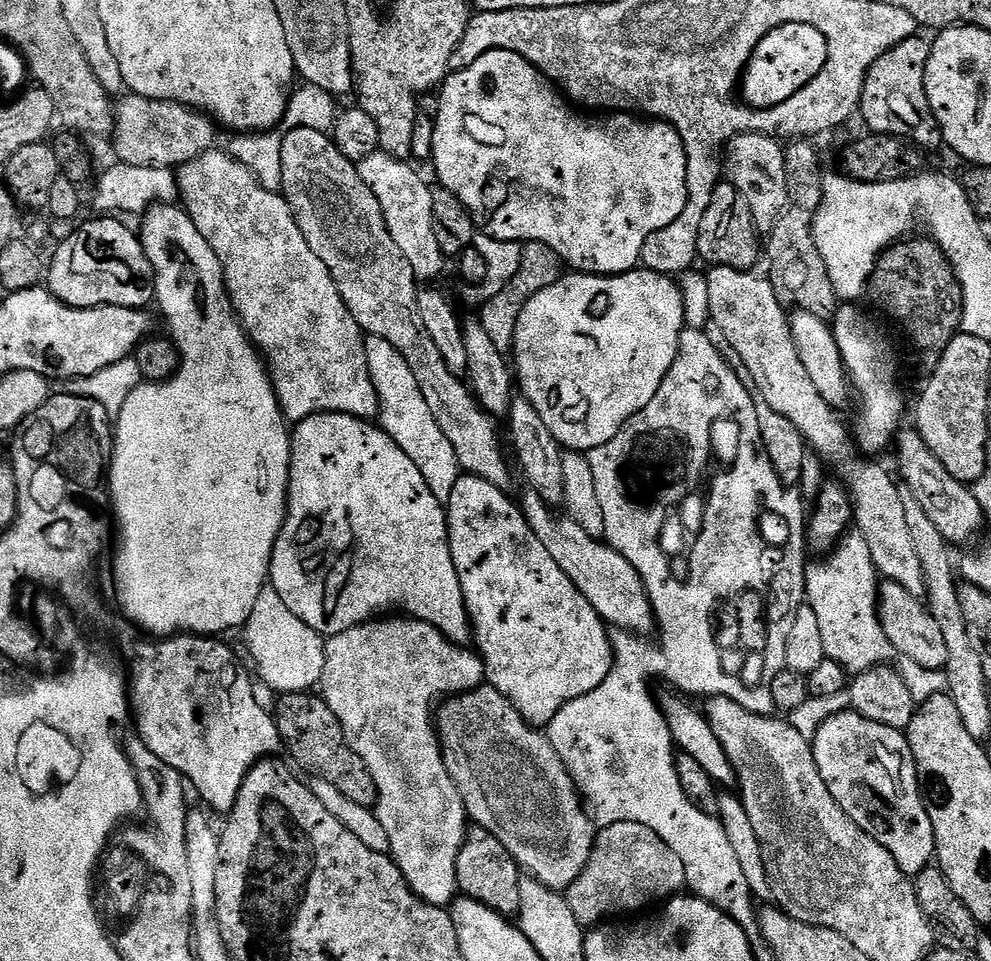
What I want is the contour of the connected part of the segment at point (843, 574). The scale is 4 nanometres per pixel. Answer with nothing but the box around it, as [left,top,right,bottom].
[805,531,897,676]

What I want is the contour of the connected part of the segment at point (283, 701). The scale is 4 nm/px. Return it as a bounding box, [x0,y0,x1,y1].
[274,692,376,809]

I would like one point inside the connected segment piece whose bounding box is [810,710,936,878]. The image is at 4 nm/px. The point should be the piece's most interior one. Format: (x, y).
(869, 768)

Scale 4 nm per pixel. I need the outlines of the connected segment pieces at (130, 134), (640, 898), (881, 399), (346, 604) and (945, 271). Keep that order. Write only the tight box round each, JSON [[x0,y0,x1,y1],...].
[[110,94,218,169],[566,822,687,930],[830,302,904,454],[268,412,473,646],[867,238,962,369]]

